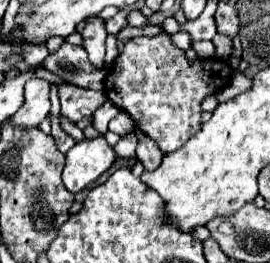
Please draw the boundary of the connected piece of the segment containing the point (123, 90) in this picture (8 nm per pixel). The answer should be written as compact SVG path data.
M167 34L153 38L131 38L117 56L107 80L107 98L127 112L137 128L149 134L163 152L179 150L187 138L201 130L201 102L231 82L231 68L225 60L189 60Z

